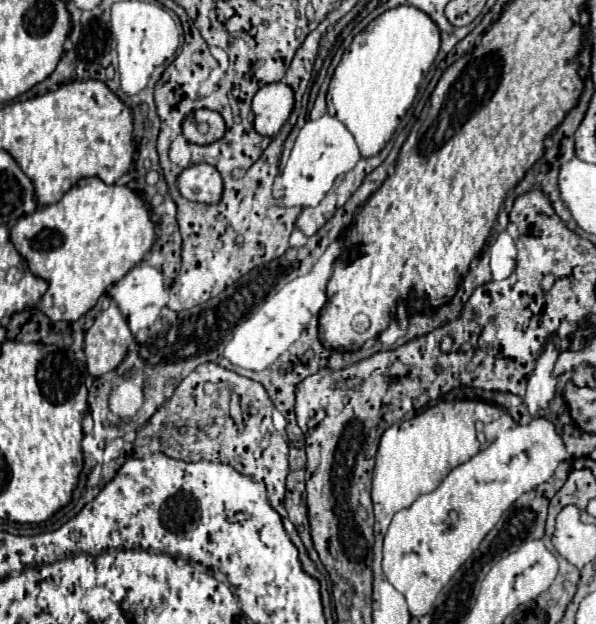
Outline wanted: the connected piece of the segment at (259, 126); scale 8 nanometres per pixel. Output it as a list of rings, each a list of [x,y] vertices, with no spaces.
[[[286,81],[264,85],[252,101],[254,127],[260,135],[274,137],[288,121],[294,107],[294,91]]]

